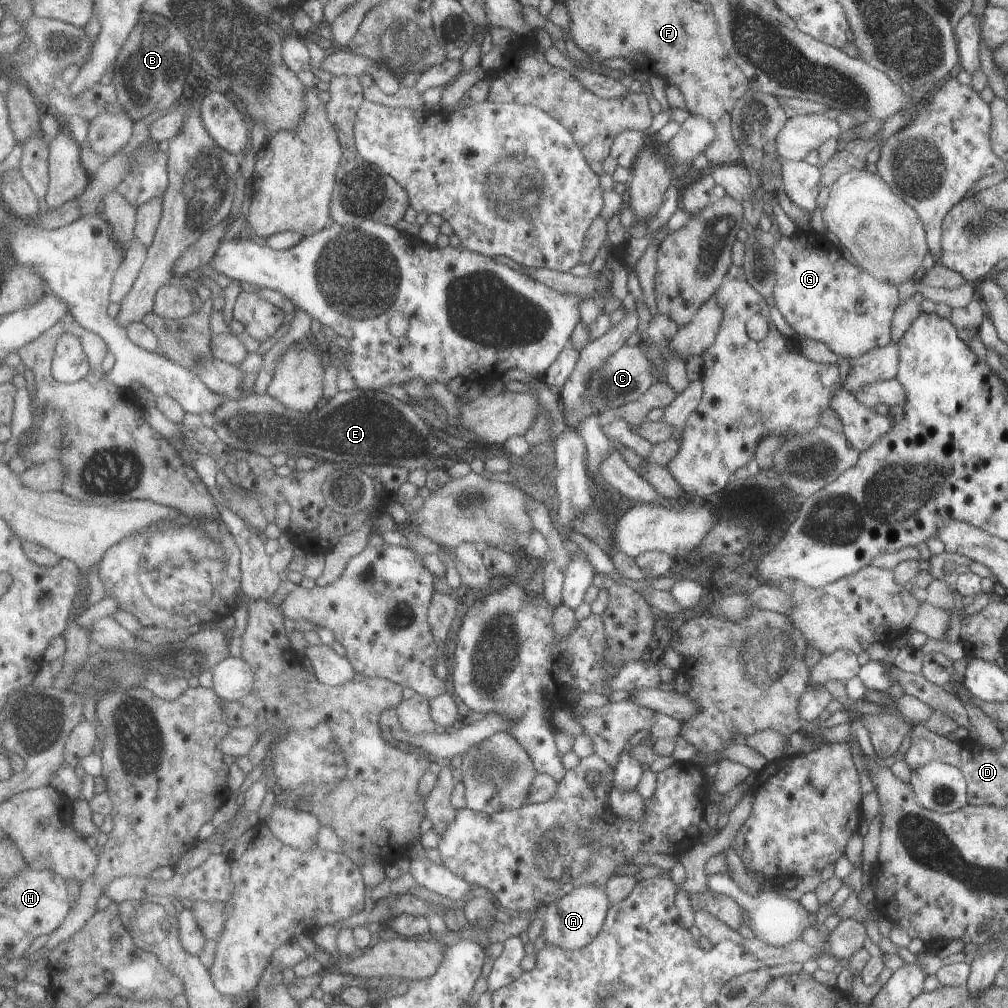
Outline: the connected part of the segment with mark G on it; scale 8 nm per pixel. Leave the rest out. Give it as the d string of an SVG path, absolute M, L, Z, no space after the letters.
M796 229L793 235L790 237L782 236L782 238L772 246L770 262L774 265L774 284L772 284L772 292L770 292L770 296L774 298L774 302L776 302L775 306L778 308L778 311L780 311L780 314L782 314L790 327L796 331L799 339L809 338L816 340L816 342L821 342L837 356L842 356L849 360L858 359L860 356L872 352L874 348L882 348L882 346L886 347L891 342L892 318L895 310L899 306L898 288L896 288L894 284L888 284L886 280L878 280L878 278L874 278L870 272L866 272L866 270L854 266L852 262L848 262L848 260L840 254L838 244L830 236L824 236L819 233L817 234L812 230L802 231L801 229Z

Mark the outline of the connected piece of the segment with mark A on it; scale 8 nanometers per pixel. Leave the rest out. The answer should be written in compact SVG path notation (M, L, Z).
M592 884L578 886L570 890L566 896L550 902L546 905L546 911L542 912L544 926L542 926L542 937L547 944L560 946L564 950L575 950L588 944L593 936L600 931L602 924L609 912L610 901L606 888L598 888Z

